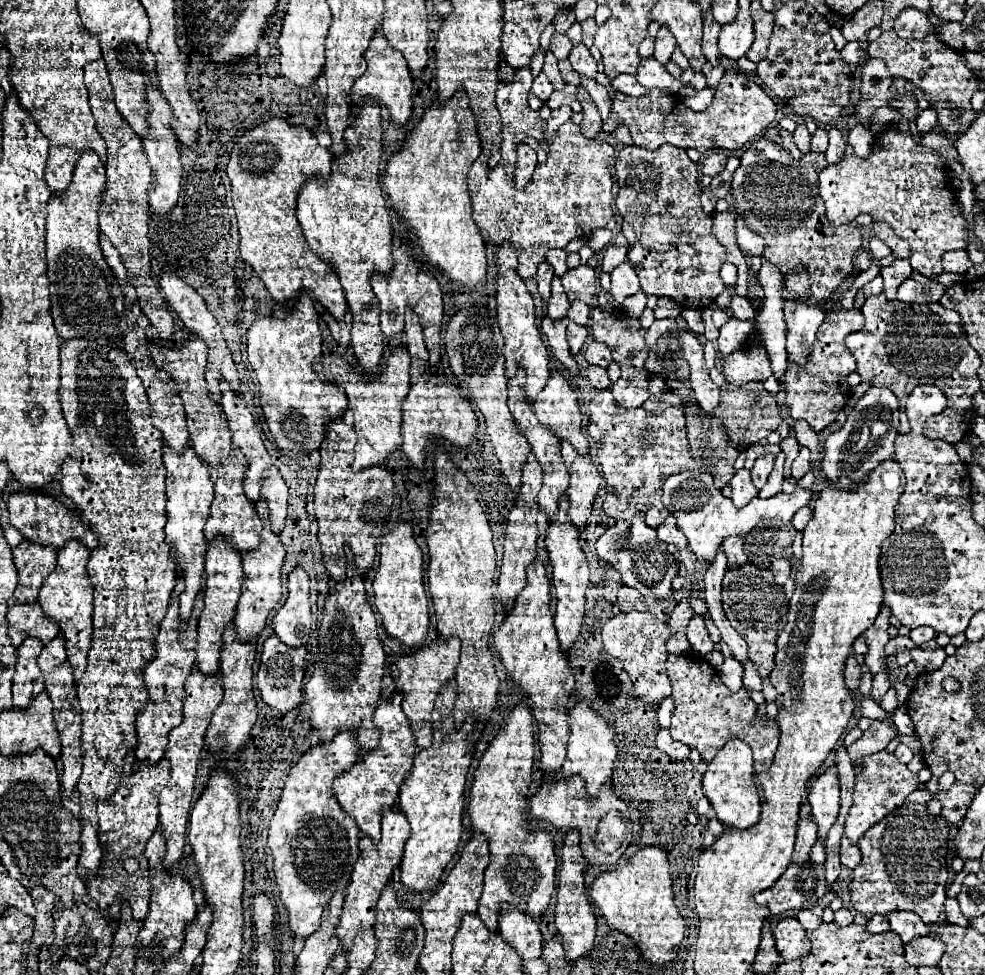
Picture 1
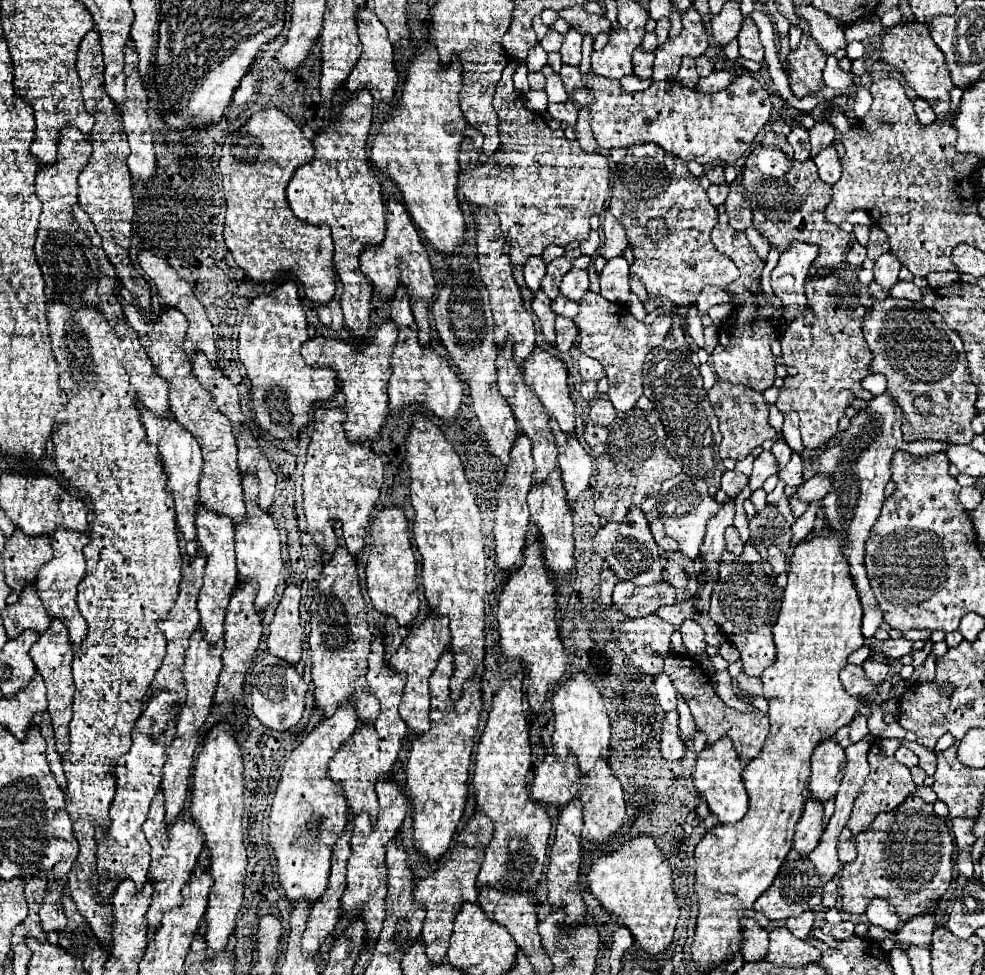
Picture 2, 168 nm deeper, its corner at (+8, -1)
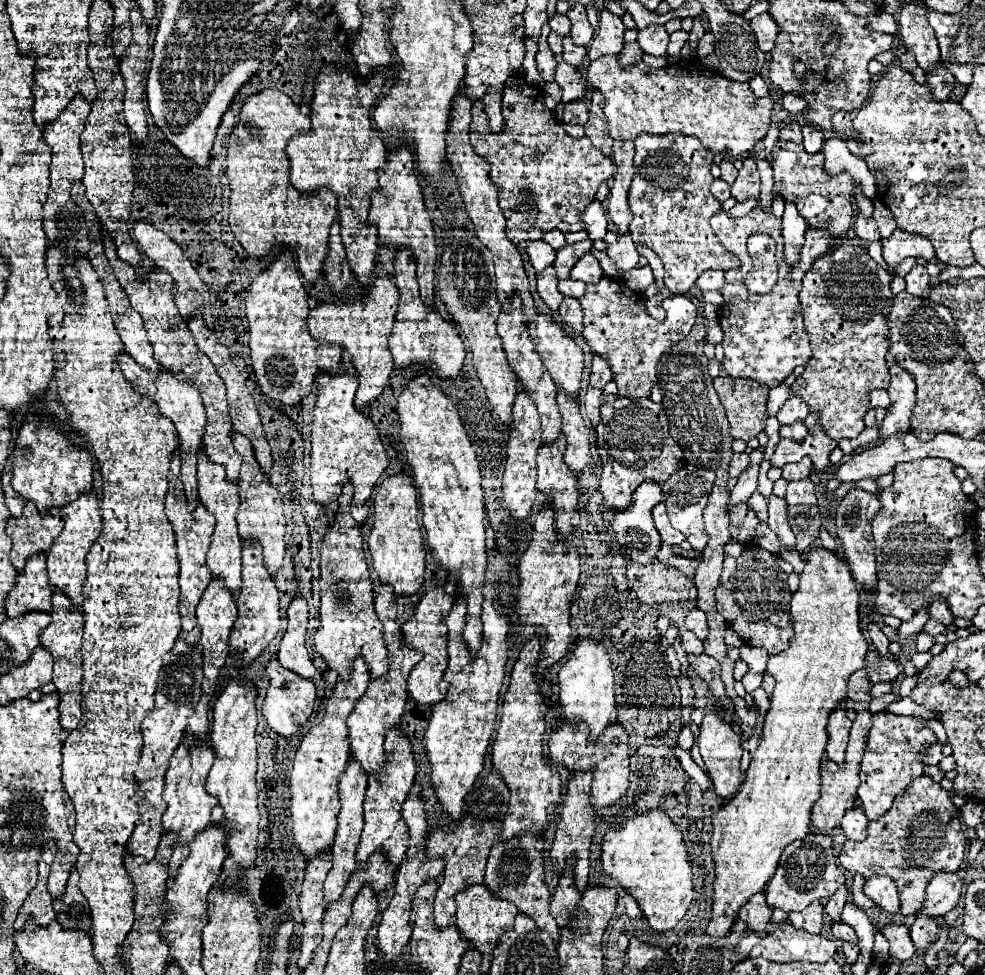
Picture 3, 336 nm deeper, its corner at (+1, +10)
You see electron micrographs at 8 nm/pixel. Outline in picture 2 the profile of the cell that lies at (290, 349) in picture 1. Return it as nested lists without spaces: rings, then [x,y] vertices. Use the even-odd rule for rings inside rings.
[[[285,281],[271,295],[259,295],[245,309],[239,329],[239,361],[251,379],[251,399],[257,425],[279,441],[301,435],[309,415],[319,401],[331,401],[337,393],[337,379],[331,369],[305,365],[301,347],[309,339],[305,311],[299,303],[295,281]],[[265,307],[265,311],[263,311]]]

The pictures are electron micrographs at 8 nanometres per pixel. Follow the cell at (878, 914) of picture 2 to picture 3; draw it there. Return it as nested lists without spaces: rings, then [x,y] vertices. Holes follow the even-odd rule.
[[[888,876],[868,878],[864,884],[864,894],[876,902],[878,908],[896,914],[900,910],[900,900],[896,892],[896,884]]]

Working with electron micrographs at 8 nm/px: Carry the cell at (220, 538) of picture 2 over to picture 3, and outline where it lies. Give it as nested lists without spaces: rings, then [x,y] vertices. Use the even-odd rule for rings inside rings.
[[[204,448],[198,450],[198,494],[200,502],[216,516],[216,528],[210,540],[210,550],[208,550],[208,568],[216,578],[222,578],[230,590],[240,588],[240,550],[242,550],[242,540],[238,536],[238,526],[236,526],[236,512],[240,506],[240,496],[238,496],[238,486],[234,482],[228,482],[226,470],[220,464],[214,464],[208,460],[204,454]]]

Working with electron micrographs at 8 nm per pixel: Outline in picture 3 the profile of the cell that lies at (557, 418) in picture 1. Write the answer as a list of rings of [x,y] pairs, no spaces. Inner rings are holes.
[[[538,312],[536,318],[532,318],[532,322],[528,324],[528,332],[532,334],[532,340],[536,342],[536,352],[540,354],[546,370],[550,372],[552,380],[556,382],[556,386],[564,388],[568,396],[578,398],[580,392],[580,378],[582,378],[582,368],[584,368],[584,354],[582,350],[576,346],[576,342],[560,328],[560,324],[548,316]]]

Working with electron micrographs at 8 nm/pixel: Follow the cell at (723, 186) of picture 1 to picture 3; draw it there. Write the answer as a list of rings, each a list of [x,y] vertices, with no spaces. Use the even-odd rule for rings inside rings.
[[[720,178],[712,182],[710,192],[714,194],[714,198],[716,198],[720,204],[722,204],[724,200],[728,200],[728,198],[730,198],[730,186],[728,186],[724,180],[720,180]]]

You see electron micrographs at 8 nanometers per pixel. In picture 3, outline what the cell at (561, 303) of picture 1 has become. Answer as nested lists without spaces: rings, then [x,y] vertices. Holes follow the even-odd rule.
[[[566,244],[564,248],[560,248],[556,252],[556,260],[554,260],[554,268],[556,268],[556,274],[558,278],[568,278],[572,266],[578,262],[580,258],[576,256],[576,248],[572,244]]]

